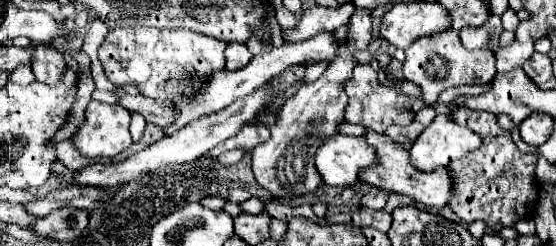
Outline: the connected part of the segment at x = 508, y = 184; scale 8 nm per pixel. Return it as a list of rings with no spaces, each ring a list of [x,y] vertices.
[[[454,109],[450,117],[456,123],[468,125],[480,133],[482,145],[462,159],[448,165],[448,173],[456,179],[456,191],[448,201],[448,207],[464,221],[484,221],[490,229],[494,225],[514,225],[526,215],[534,215],[540,201],[540,185],[536,181],[536,155],[524,155],[516,149],[510,133],[496,127],[494,115],[474,113],[470,109]]]

